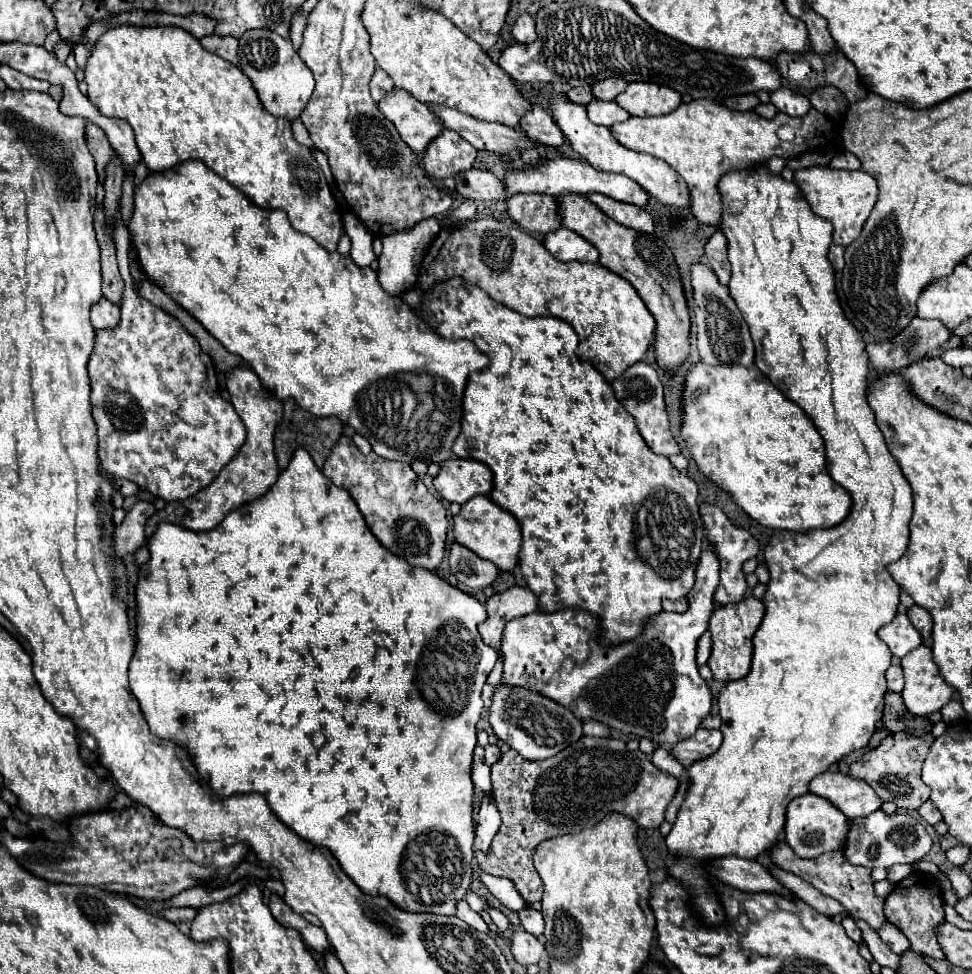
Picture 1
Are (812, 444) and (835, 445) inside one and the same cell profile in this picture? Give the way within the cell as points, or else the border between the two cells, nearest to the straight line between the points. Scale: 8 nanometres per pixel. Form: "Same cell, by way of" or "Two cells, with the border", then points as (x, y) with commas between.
Two cells, with the border (800, 407), (814, 422), (818, 433), (822, 436), (826, 450), (828, 471), (841, 485)

